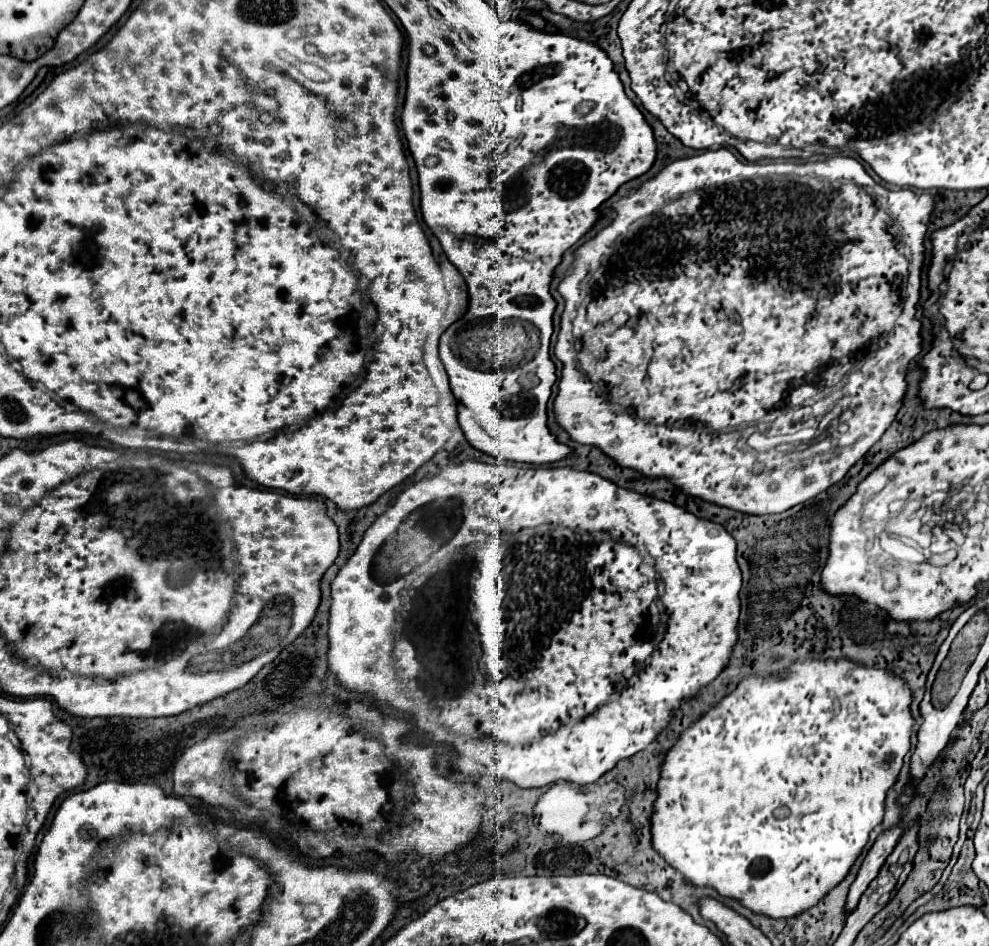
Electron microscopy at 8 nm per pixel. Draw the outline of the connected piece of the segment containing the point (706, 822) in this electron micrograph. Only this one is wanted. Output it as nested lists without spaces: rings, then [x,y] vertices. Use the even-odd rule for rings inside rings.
[[[842,659],[796,663],[788,675],[778,675],[770,679],[746,677],[738,683],[734,693],[724,697],[698,723],[688,727],[680,735],[680,741],[668,751],[658,783],[658,799],[654,803],[652,843],[656,851],[662,853],[664,859],[674,869],[684,873],[684,877],[694,885],[710,885],[720,895],[740,899],[744,907],[776,919],[798,915],[816,905],[834,885],[838,885],[848,875],[852,863],[866,845],[870,831],[882,821],[886,791],[894,785],[902,769],[902,759],[910,749],[912,725],[914,721],[910,715],[910,691],[904,687],[904,681],[890,671],[866,669],[858,663]],[[780,807],[784,807],[786,813],[780,815]]]

